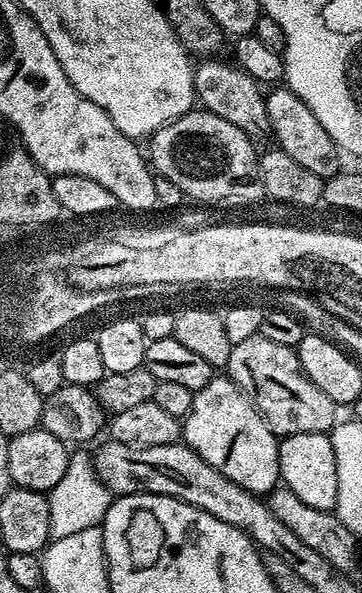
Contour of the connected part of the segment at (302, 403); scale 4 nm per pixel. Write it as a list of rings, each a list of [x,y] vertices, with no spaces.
[[[260,335],[248,337],[232,346],[225,371],[240,391],[250,396],[276,437],[318,431],[327,433],[337,422],[336,403],[329,401],[329,397],[309,381],[301,369],[298,354],[292,348],[265,341]]]

